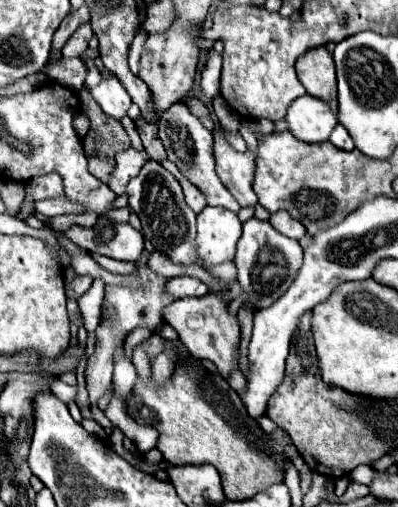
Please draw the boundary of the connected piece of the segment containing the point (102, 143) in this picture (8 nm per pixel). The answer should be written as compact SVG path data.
M83 88L79 92L81 110L89 116L91 128L83 138L83 150L89 160L89 172L101 182L109 182L115 166L115 156L131 146L131 140L115 118L109 118L93 98L89 98L89 90Z

